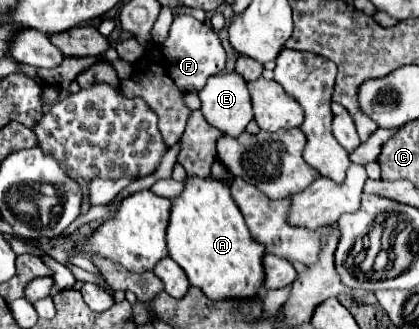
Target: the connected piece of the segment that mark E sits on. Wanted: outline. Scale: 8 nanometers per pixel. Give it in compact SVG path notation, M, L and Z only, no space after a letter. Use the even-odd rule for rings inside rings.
M237 73L213 75L199 93L201 113L209 125L219 131L239 137L253 119L251 97L245 79Z

